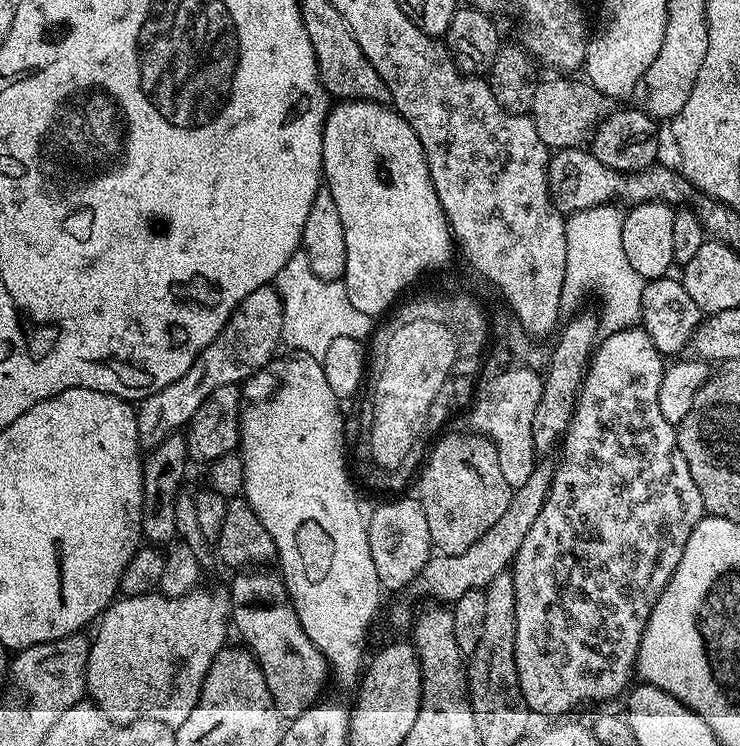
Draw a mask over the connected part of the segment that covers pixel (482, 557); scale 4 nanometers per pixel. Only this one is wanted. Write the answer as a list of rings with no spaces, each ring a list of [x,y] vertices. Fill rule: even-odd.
[[[544,462],[537,463],[530,478],[526,478],[526,482],[522,482],[522,486],[513,491],[510,502],[506,506],[506,514],[502,514],[502,518],[498,518],[498,522],[494,522],[494,526],[490,530],[486,530],[486,534],[482,534],[482,538],[478,538],[478,542],[474,542],[474,546],[470,546],[470,550],[457,556],[433,555],[420,571],[418,585],[420,584],[421,590],[426,595],[433,596],[436,599],[433,601],[454,602],[458,598],[462,598],[462,594],[466,594],[466,590],[483,589],[490,582],[494,582],[494,578],[498,578],[498,574],[509,571],[523,540],[526,539],[530,526],[534,526],[534,518],[538,518],[538,514],[542,514],[542,506],[546,502],[548,491],[552,485],[553,471],[551,463],[549,465]]]

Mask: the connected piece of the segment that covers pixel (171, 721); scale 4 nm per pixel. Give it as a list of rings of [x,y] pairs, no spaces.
[[[153,590],[147,592],[144,596],[124,596],[123,598],[113,600],[105,608],[104,615],[99,617],[98,623],[95,625],[95,628],[97,627],[96,637],[94,635],[91,637],[88,650],[88,683],[86,685],[86,692],[94,703],[116,724],[133,724],[135,720],[147,718],[168,724],[169,727],[177,729],[182,722],[186,722],[186,718],[190,718],[190,710],[194,710],[194,706],[198,702],[200,691],[202,690],[202,682],[206,678],[206,674],[210,670],[214,658],[226,646],[227,640],[224,639],[228,636],[228,628],[230,632],[229,597],[227,595],[211,596],[208,592],[200,591],[193,590],[187,592],[184,596],[165,596],[159,591]]]

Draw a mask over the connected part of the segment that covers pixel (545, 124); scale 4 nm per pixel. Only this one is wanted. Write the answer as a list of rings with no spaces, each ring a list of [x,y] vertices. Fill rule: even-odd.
[[[556,78],[560,80],[541,79],[534,90],[531,117],[534,130],[538,130],[538,138],[549,150],[561,148],[578,148],[591,141],[600,121],[610,111],[609,97],[602,95],[587,79],[572,80],[576,78]]]

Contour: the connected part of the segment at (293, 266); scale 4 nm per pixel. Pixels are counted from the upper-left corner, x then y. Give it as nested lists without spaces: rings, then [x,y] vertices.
[[[297,250],[282,266],[275,278],[274,287],[282,302],[281,341],[289,344],[292,352],[304,352],[308,356],[322,358],[334,342],[334,338],[358,338],[367,341],[373,335],[373,317],[362,314],[350,303],[343,283],[340,280],[323,281],[310,270],[306,254]]]

